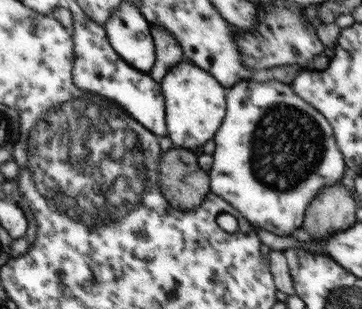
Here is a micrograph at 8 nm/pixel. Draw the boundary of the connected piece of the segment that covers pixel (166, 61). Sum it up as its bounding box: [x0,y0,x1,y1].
[148,25,184,84]

